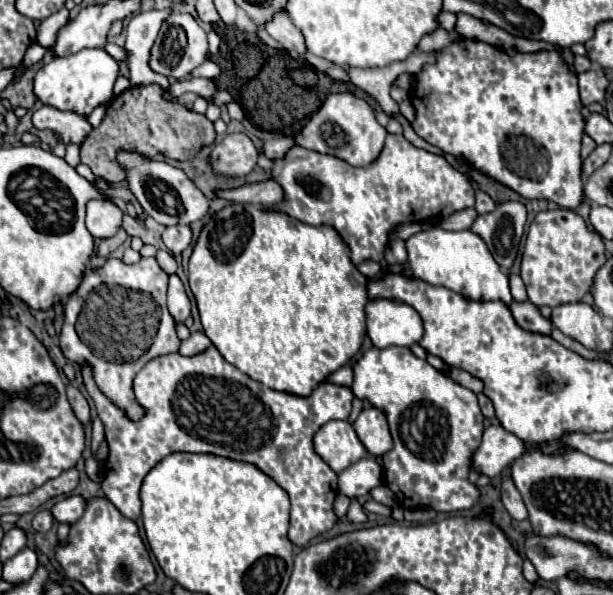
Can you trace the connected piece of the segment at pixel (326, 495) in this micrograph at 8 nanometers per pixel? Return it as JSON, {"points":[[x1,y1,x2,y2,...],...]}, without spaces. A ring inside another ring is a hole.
{"points":[[212,345,206,351,192,357,186,357,180,353,168,353,168,355,148,361,133,381,135,397,146,409,146,415,140,421,130,421,110,399,106,399,106,395,100,389,96,389,90,365,82,365,82,377,84,377,86,391,90,393,96,405,96,413,104,423,106,441,110,447,110,455,104,465,102,491,124,517,128,519,140,517,140,483,144,475,166,455,176,453,176,451,188,451,188,453,214,453,220,457,252,463,260,471,264,471,268,477,272,477,282,489,286,489,292,503,288,537,294,545,304,547,314,537,334,527,338,517,332,511,332,503,338,493,338,483,336,483,338,477,314,453,312,437,330,419,348,419,350,409,352,409,352,399,354,399,348,387,340,387,330,381,324,381,308,397,274,391,250,379,242,371,238,371,224,357,220,359,218,349]]}

